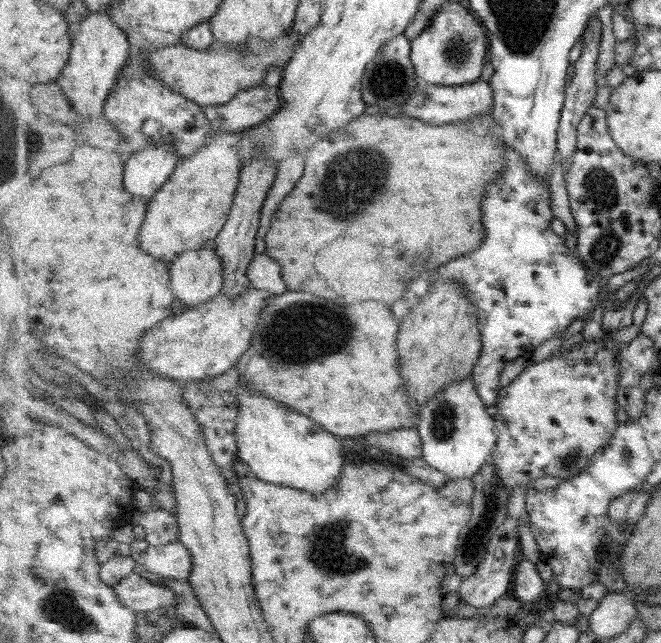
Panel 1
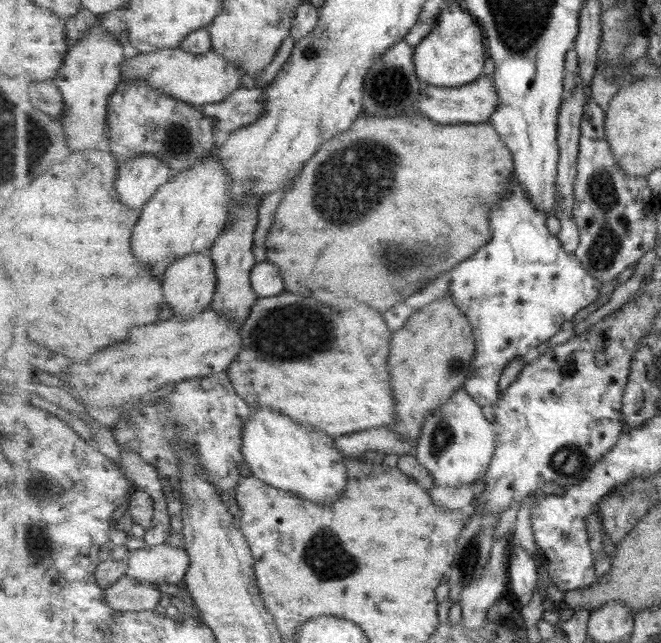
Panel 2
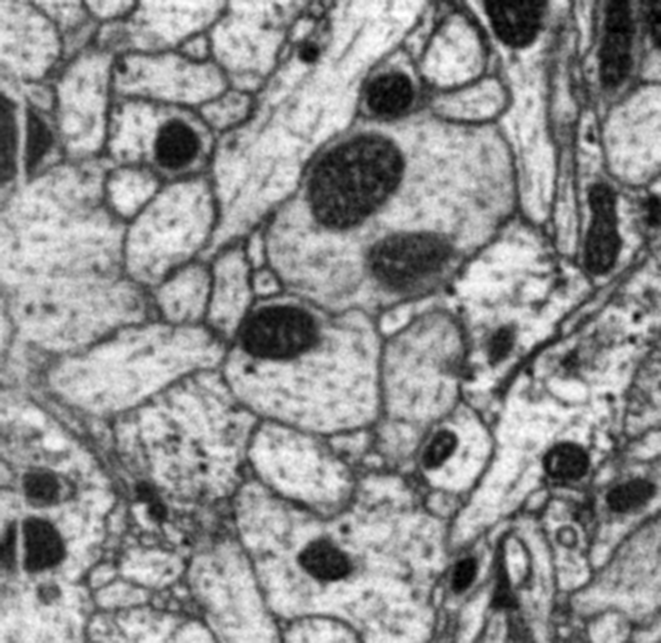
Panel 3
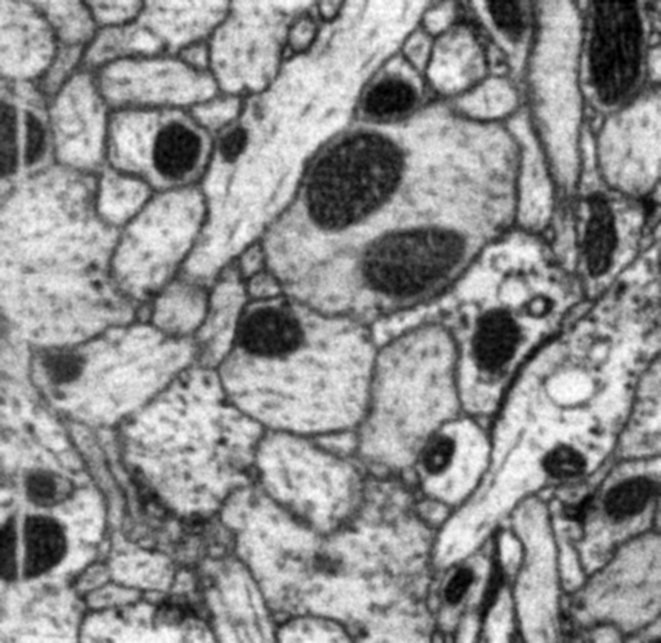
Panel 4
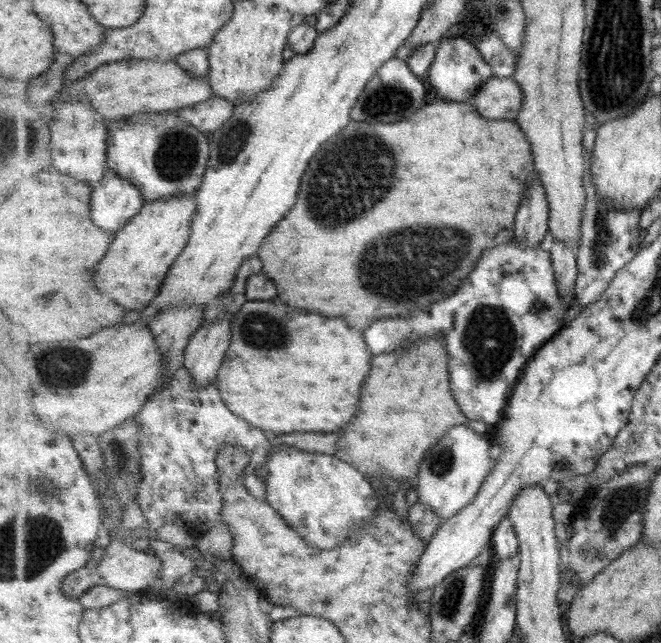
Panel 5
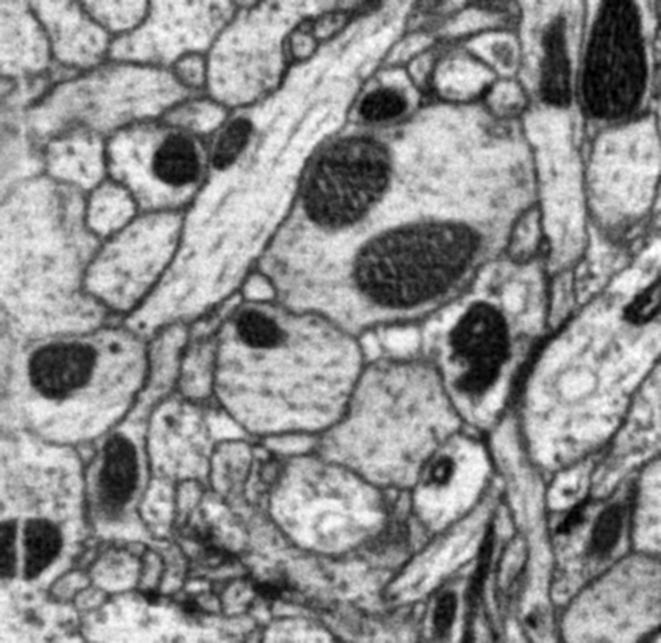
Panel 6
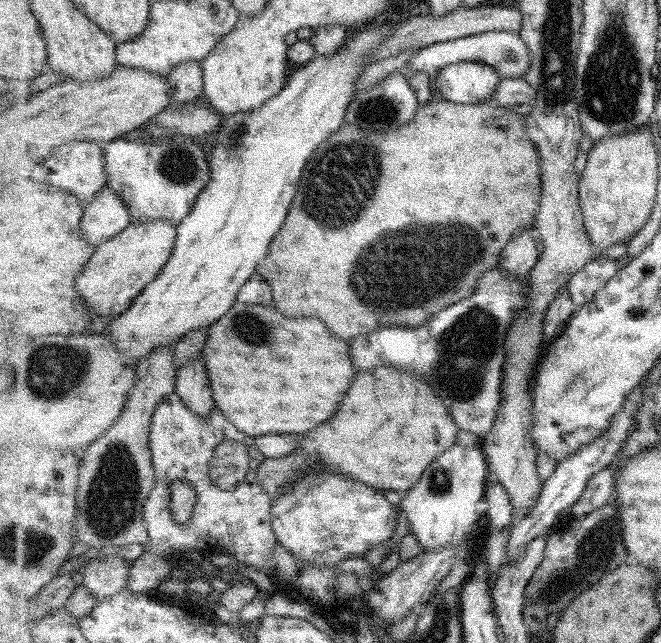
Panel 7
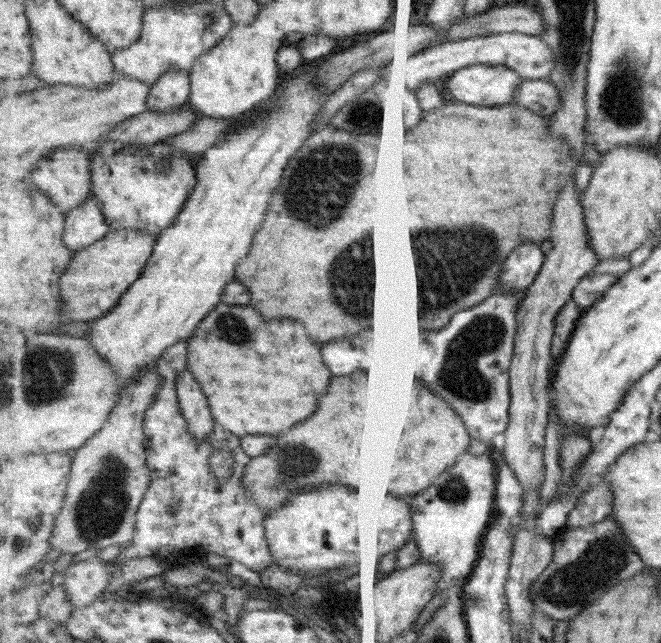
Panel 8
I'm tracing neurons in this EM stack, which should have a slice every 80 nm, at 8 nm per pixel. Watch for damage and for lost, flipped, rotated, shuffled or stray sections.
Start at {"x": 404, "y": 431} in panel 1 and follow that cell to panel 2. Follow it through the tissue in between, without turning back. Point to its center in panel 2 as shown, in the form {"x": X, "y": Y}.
{"x": 353, "y": 447}

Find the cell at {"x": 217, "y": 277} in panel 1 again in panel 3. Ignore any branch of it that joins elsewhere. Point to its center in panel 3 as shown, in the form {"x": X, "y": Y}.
{"x": 185, "y": 299}

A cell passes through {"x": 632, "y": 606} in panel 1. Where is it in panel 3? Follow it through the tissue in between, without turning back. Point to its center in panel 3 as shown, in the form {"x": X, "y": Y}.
{"x": 610, "y": 631}

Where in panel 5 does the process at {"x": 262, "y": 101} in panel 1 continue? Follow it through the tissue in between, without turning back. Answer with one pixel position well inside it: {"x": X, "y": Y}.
{"x": 207, "y": 117}

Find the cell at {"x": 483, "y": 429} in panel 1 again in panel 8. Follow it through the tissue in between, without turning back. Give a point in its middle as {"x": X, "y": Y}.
{"x": 452, "y": 517}

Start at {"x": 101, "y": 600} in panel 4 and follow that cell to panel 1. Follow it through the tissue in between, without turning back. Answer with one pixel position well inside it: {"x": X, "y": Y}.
{"x": 137, "y": 593}

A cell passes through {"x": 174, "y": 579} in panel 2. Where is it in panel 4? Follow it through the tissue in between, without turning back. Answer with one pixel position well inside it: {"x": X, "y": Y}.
{"x": 147, "y": 569}

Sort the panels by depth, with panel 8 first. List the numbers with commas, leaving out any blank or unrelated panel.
8, 7, 6, 5, 4, 3, 2, 1

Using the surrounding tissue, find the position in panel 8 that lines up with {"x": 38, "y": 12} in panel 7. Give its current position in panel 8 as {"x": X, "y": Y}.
{"x": 29, "y": 12}

